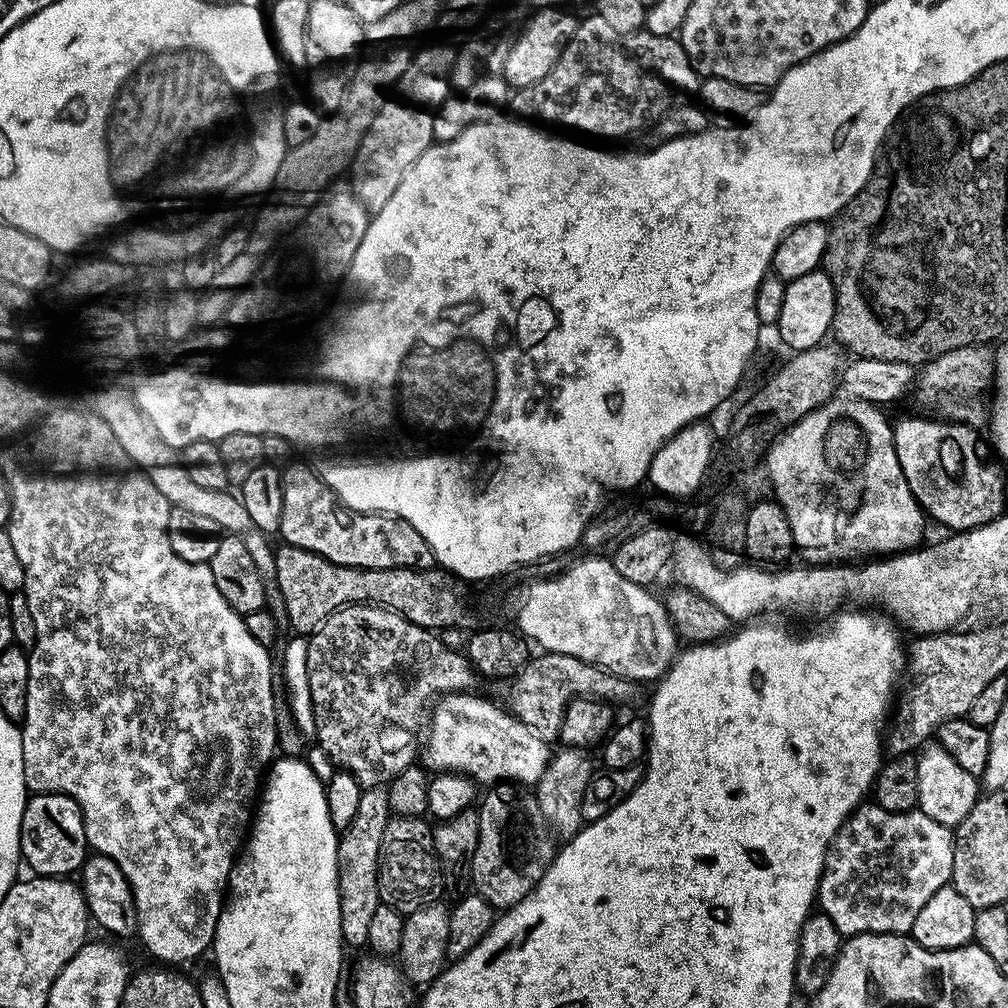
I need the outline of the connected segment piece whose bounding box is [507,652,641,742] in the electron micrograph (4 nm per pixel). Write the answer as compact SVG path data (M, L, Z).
M557 652L536 655L529 659L507 685L507 707L516 719L533 728L543 740L552 742L559 737L562 718L571 700L590 698L606 700L613 706L621 706L620 704L634 703L640 696L641 685L637 681L616 676L597 664L582 662L582 658L570 658L570 654Z

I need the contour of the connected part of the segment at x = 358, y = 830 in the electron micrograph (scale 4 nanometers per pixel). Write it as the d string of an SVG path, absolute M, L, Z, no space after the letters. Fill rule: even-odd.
M387 787L365 788L359 799L358 810L348 827L339 833L338 874L340 875L340 917L342 918L342 938L349 949L364 948L370 938L370 926L373 924L374 912L382 902L380 899L380 851L382 834L386 834L388 821L392 819Z

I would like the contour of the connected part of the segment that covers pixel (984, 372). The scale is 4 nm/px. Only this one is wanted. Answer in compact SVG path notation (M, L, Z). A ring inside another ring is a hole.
M971 344L958 346L958 350L950 350L938 358L929 360L919 369L918 379L914 385L914 397L933 417L946 420L950 424L965 424L967 428L983 429L990 420L990 389L996 375L996 357L993 349L987 344Z

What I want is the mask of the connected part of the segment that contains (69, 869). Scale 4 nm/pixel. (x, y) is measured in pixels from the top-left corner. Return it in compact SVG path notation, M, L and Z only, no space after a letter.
M38 792L28 797L20 827L20 855L36 876L68 878L79 873L90 855L84 812L80 803L61 792Z

